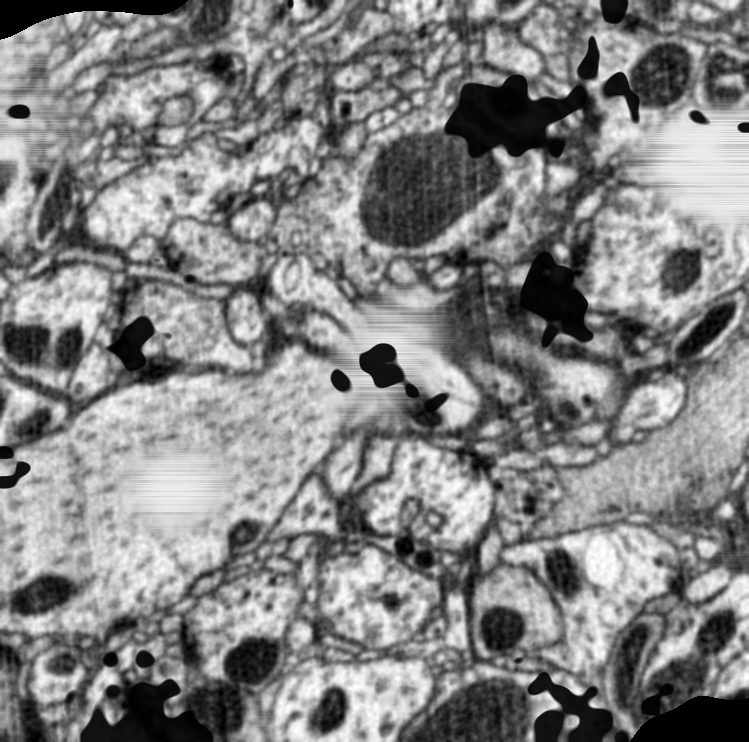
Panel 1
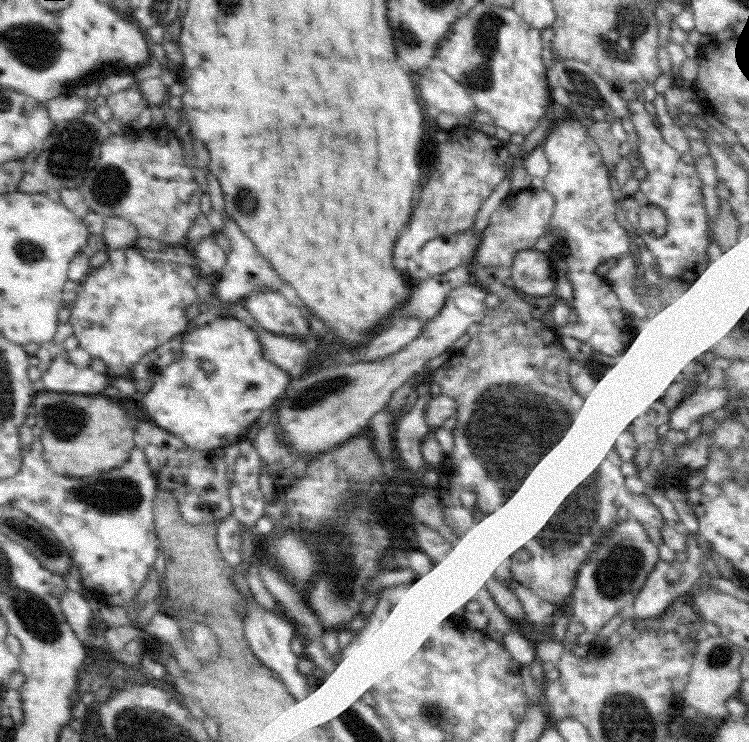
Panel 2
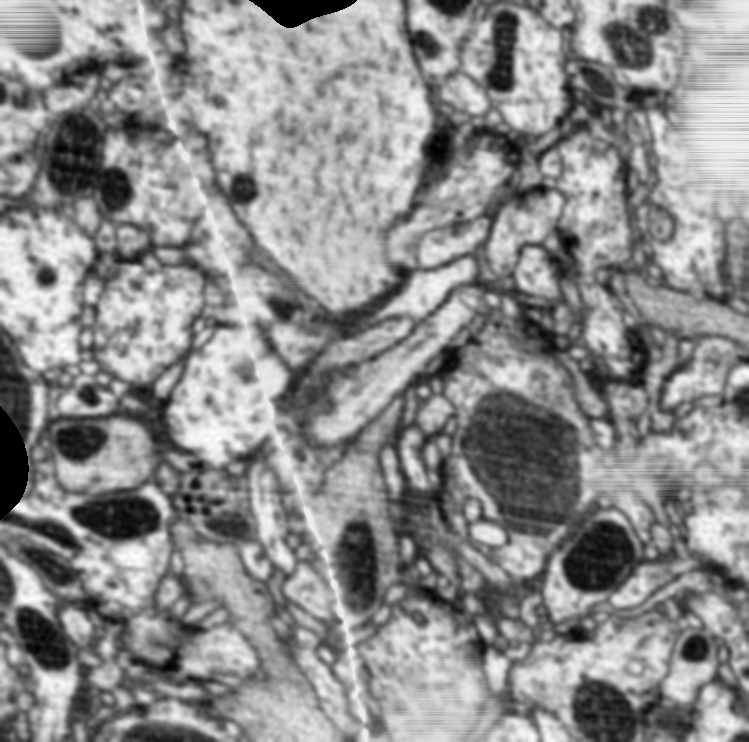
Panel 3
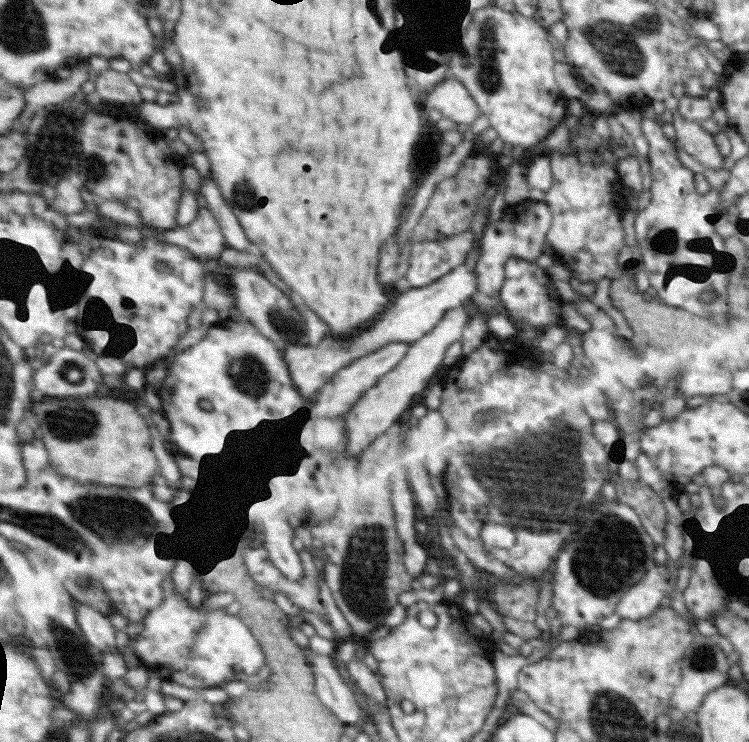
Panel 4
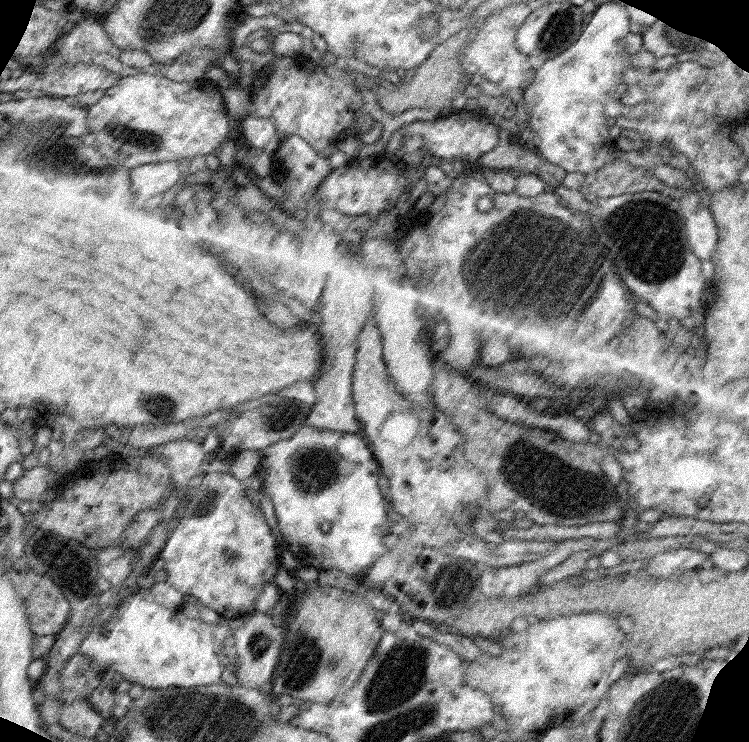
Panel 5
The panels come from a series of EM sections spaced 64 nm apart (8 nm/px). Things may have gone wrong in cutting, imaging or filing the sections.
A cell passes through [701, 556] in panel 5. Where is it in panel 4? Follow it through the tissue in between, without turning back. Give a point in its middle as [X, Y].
[332, 691]

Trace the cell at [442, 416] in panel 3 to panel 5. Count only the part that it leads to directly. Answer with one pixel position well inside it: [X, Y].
[461, 352]

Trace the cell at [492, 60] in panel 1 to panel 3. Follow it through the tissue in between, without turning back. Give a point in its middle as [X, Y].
[650, 575]

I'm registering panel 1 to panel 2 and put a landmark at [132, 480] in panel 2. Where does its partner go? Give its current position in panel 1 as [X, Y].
[544, 556]

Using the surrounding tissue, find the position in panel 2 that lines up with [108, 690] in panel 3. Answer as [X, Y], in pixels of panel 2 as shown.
[99, 671]

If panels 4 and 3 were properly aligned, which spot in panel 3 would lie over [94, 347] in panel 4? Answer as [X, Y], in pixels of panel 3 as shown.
[107, 368]

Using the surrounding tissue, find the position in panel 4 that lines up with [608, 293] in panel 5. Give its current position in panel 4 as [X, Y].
[541, 541]

